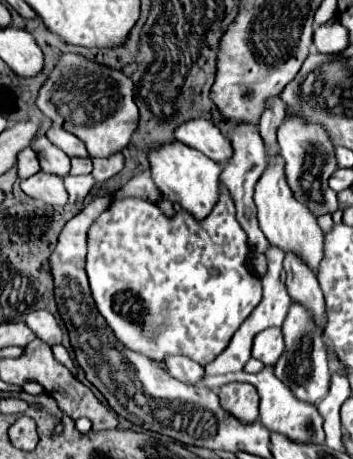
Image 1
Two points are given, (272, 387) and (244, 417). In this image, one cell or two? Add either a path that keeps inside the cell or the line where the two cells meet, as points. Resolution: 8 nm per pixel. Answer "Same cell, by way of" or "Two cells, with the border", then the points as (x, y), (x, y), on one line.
Two cells, with the border (217, 390), (220, 389), (223, 385), (226, 385), (227, 383), (248, 383), (254, 385), (260, 397), (260, 420)

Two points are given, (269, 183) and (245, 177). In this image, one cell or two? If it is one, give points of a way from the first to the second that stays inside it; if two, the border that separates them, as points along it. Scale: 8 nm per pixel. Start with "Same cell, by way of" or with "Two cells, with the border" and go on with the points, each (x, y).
Two cells, with the border (268, 154), (268, 167), (263, 175), (261, 175), (259, 181), (256, 182), (253, 201), (255, 202), (259, 227), (270, 244)

